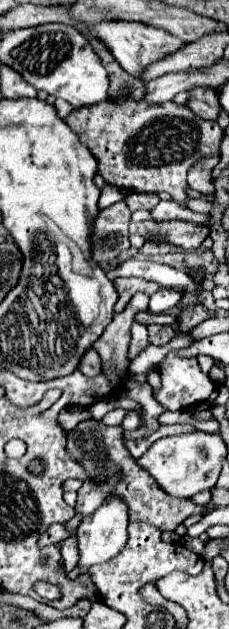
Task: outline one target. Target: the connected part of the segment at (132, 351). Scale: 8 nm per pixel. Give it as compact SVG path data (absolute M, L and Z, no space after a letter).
M133 324L131 326L131 344L127 350L127 358L133 360L137 358L147 346L151 346L149 338L147 338L147 328L143 324Z

